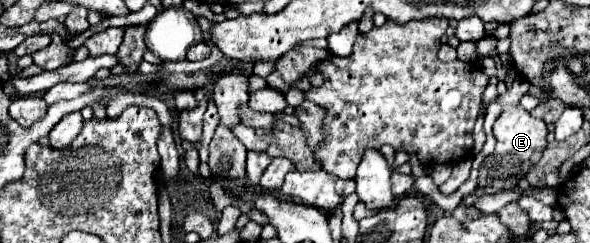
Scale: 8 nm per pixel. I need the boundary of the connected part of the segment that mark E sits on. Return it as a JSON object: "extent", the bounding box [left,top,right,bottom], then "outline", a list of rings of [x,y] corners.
{"extent":[478,106,548,194],"outline":[[[510,106],[510,108],[504,108],[500,118],[496,120],[494,136],[496,136],[496,150],[492,152],[492,156],[484,160],[480,168],[478,188],[494,190],[492,194],[502,192],[502,190],[518,190],[518,180],[526,178],[530,168],[542,158],[542,152],[548,144],[546,122],[532,118],[530,112],[524,110],[522,106]]]}

